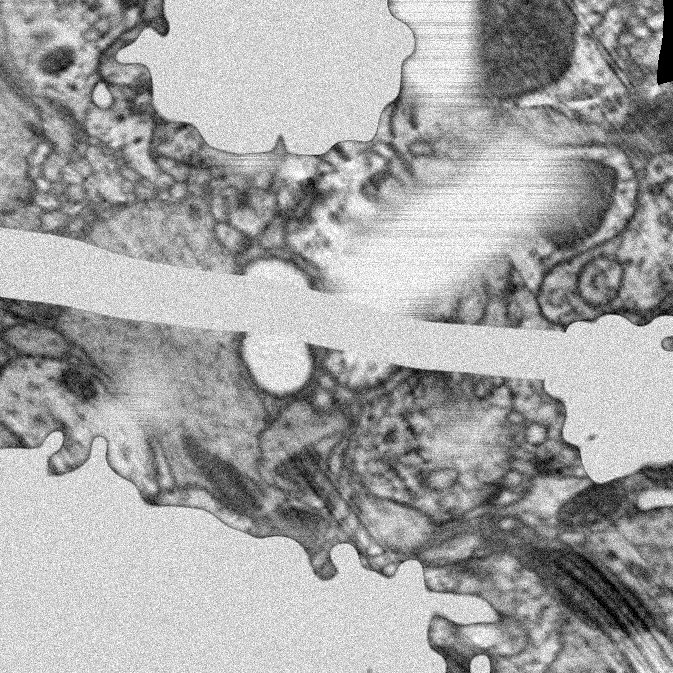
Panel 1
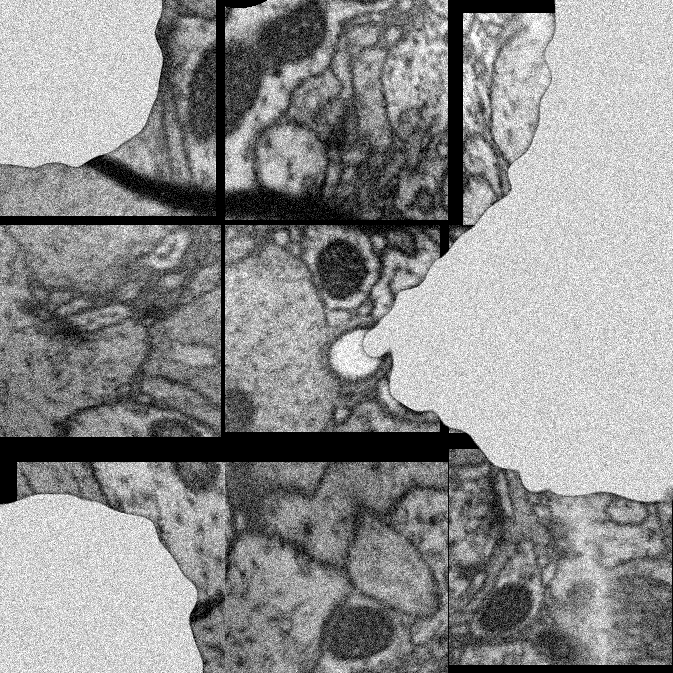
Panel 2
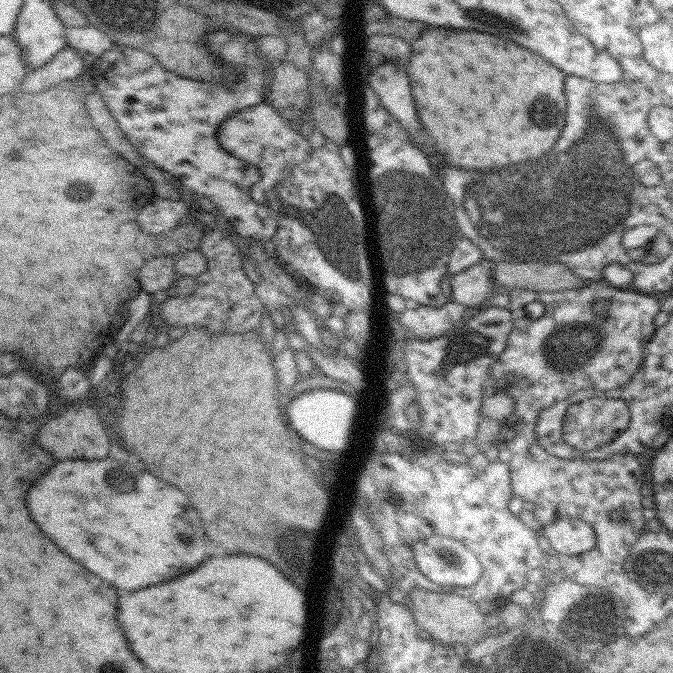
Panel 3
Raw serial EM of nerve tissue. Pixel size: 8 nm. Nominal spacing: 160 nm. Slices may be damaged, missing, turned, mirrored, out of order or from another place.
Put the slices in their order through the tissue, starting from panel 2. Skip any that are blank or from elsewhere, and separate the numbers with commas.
2, 1, 3

